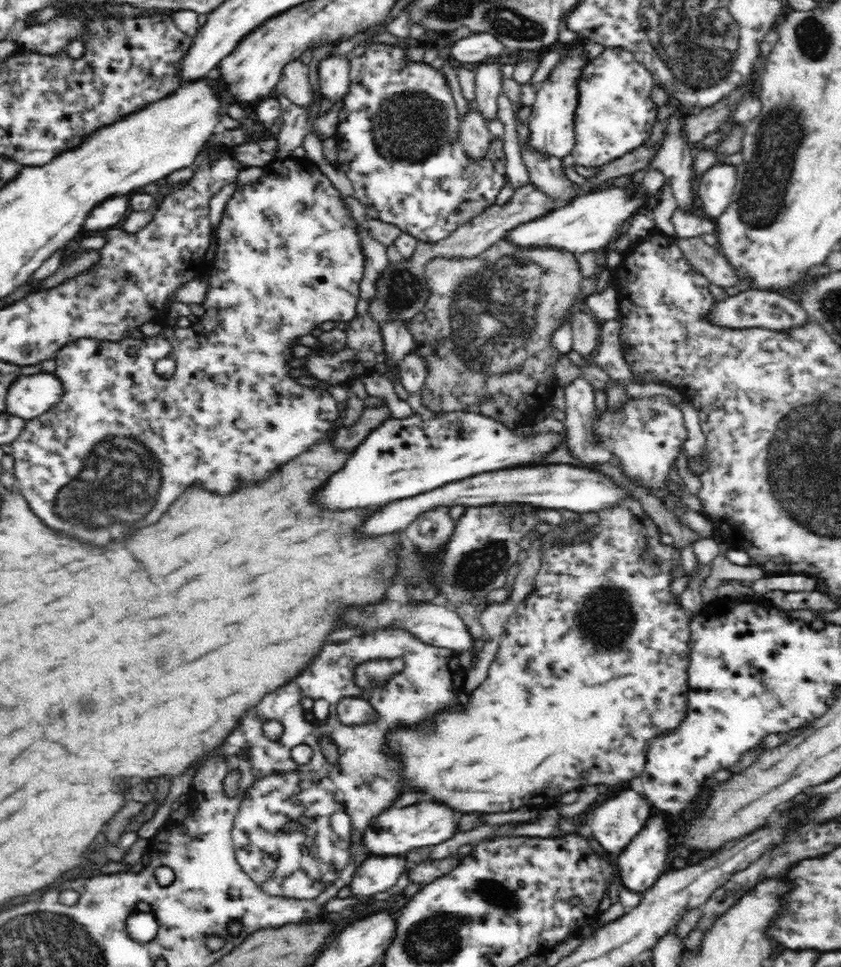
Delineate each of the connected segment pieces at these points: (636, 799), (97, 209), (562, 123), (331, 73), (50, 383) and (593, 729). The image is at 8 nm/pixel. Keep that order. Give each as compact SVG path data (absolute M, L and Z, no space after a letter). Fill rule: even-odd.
M626 790L618 796L602 802L586 820L586 826L590 828L592 836L600 843L605 852L610 855L619 855L630 841L644 828L645 824L654 814L652 805L646 798L640 798L641 792Z
M112 195L99 202L86 215L83 228L92 231L108 230L118 224L128 212L127 196Z
M576 43L568 46L568 48L569 51L562 57L560 64L550 72L549 78L541 84L540 92L536 95L535 104L531 106L532 112L530 112L530 116L525 122L527 135L523 146L525 146L525 150L529 150L529 154L562 159L564 156L571 154L574 148L573 112L577 99L573 80L588 58L584 55L581 44Z
M330 52L326 58L318 60L319 84L322 96L334 99L342 99L349 91L350 86L350 58L347 54Z
M53 372L22 375L8 392L8 413L27 421L55 408L66 394L64 381Z
M632 499L630 506L626 502L622 506L610 510L587 515L581 525L573 525L572 530L561 534L565 540L576 538L585 527L597 526L600 530L596 536L580 544L564 544L546 550L535 578L533 590L526 595L515 611L509 616L503 631L500 633L498 650L494 661L489 666L487 678L476 690L472 690L466 700L450 702L442 710L438 710L430 718L422 718L414 724L394 724L384 732L384 750L386 756L396 762L396 774L400 778L400 786L428 796L452 810L460 812L500 812L500 810L516 810L520 806L552 800L562 792L574 790L584 784L616 784L634 778L638 781L646 764L646 742L652 735L673 727L685 713L685 666L689 653L689 619L690 615L680 607L671 604L667 584L672 577L670 570L676 566L680 551L673 546L660 544L661 532L640 503Z

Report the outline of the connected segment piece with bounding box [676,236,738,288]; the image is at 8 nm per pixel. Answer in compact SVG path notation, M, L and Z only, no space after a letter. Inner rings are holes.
M702 236L691 238L676 237L684 261L692 271L704 276L709 283L723 287L734 287L738 279L734 269L715 246L706 244Z

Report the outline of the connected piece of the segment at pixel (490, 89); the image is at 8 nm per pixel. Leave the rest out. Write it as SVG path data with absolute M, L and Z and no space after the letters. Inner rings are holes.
M499 64L478 65L475 74L475 100L472 109L490 126L498 118L498 96L502 94Z

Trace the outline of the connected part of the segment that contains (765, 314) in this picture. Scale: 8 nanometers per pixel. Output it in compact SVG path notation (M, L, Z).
M748 291L730 296L726 300L715 301L710 308L703 314L703 320L710 327L716 329L744 329L751 327L766 327L771 330L778 328L790 328L806 322L808 316L800 304L796 304L788 298L784 298L773 291Z

